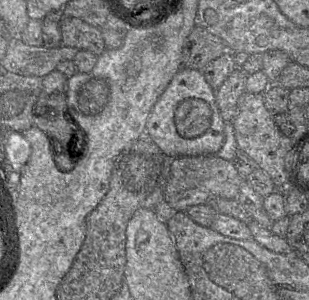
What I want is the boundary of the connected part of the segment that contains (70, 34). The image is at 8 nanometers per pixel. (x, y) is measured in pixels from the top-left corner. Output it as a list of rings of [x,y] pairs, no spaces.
[[[76,17],[61,20],[61,46],[87,50],[99,56],[105,49],[100,28],[94,27]]]

